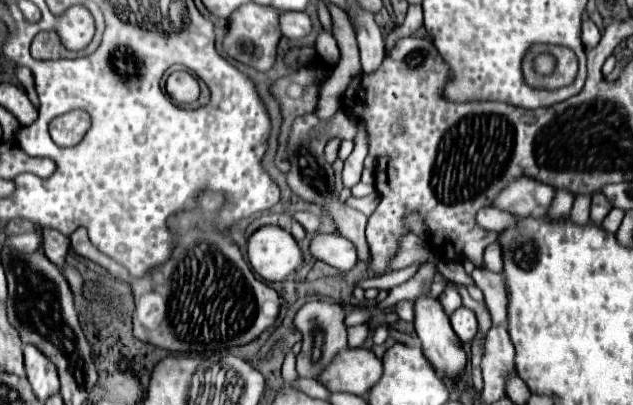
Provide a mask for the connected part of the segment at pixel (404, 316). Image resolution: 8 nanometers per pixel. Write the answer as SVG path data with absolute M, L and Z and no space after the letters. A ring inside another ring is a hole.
M401 301L395 305L395 312L399 318L405 321L414 320L414 303L412 301Z

